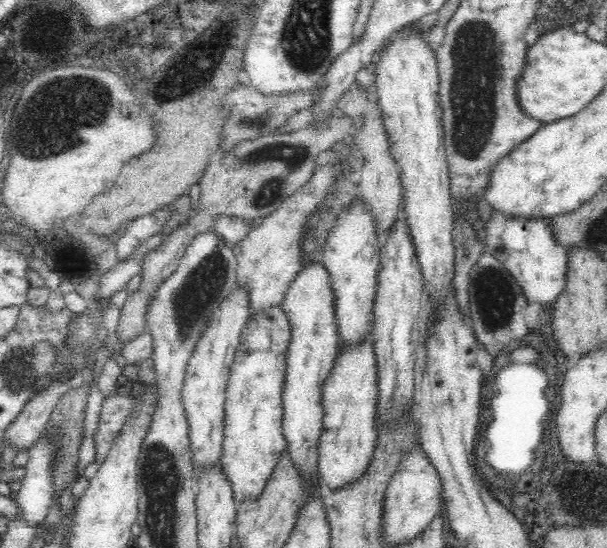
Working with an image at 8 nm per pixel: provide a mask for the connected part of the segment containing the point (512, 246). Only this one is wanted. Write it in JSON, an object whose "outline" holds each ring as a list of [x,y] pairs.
{"outline":[[[493,210],[491,219],[481,232],[485,251],[495,257],[519,282],[527,305],[538,304],[539,313],[547,317],[566,286],[568,252],[553,238],[551,219],[515,218]]]}

